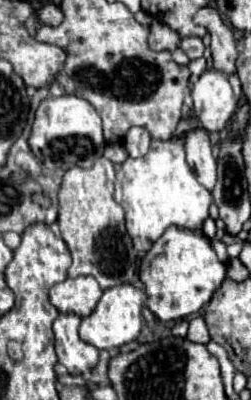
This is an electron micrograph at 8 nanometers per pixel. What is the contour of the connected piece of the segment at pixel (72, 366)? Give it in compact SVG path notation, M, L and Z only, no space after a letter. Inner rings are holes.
M60 314L54 322L58 362L64 364L70 374L88 374L98 362L98 348L78 336L80 320L76 314Z

